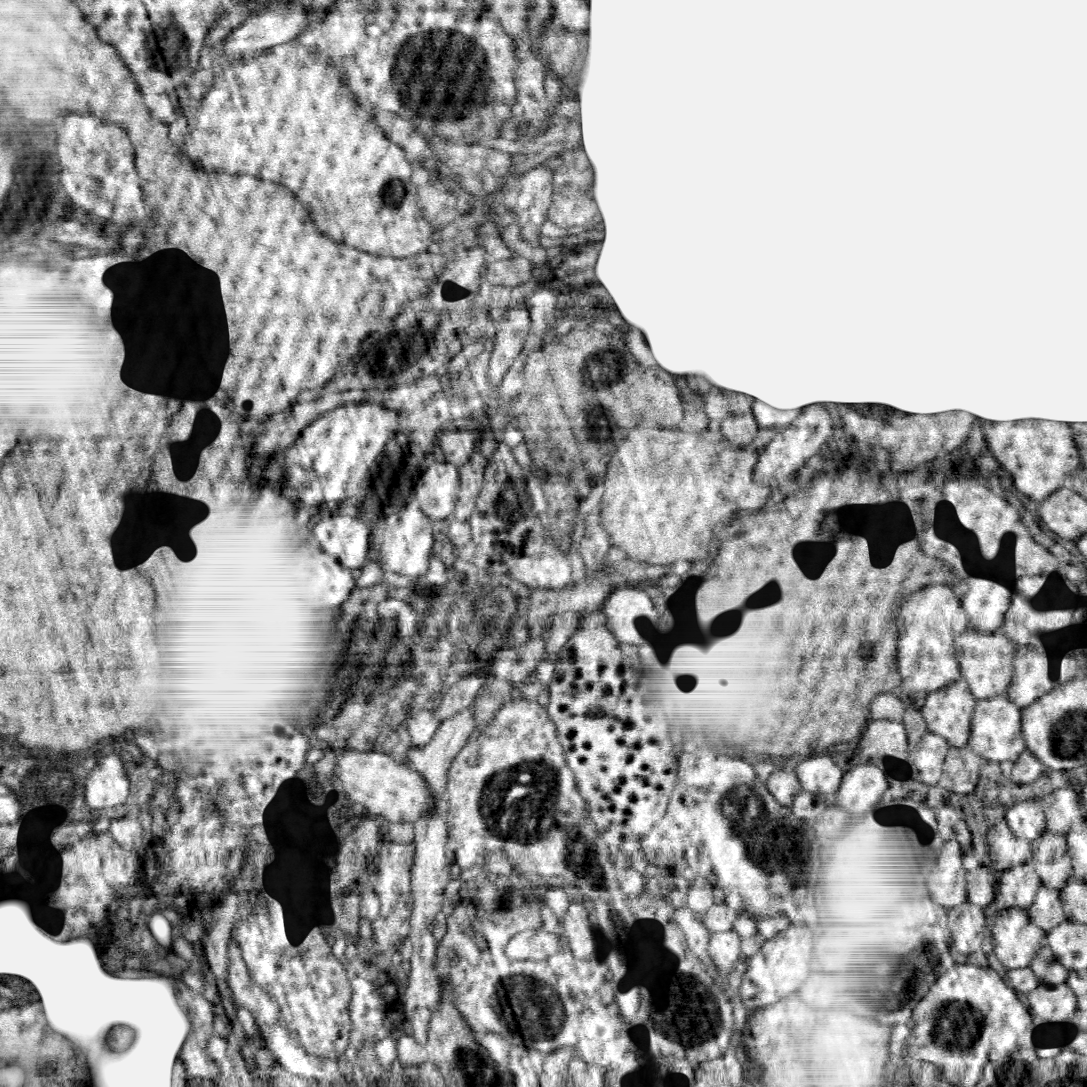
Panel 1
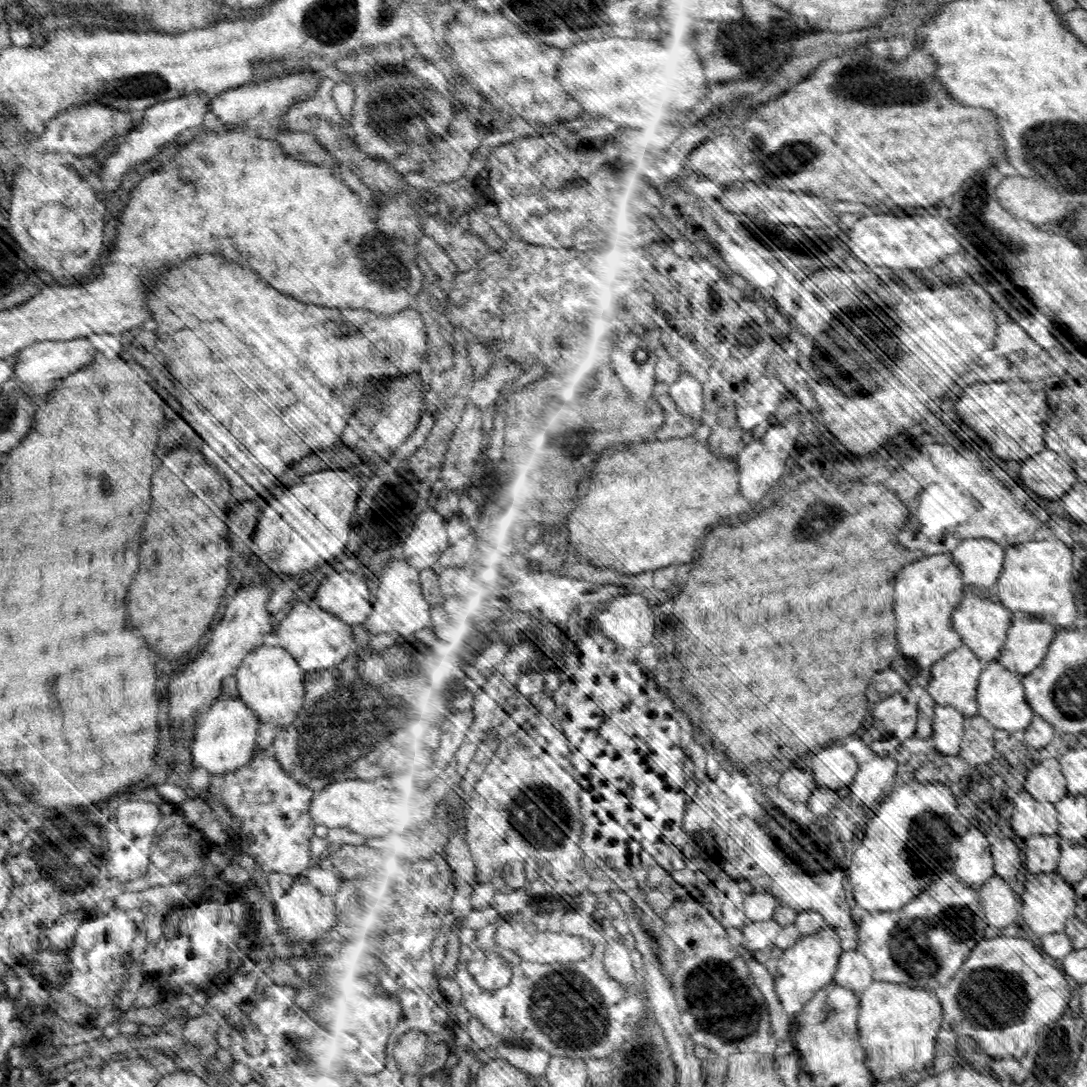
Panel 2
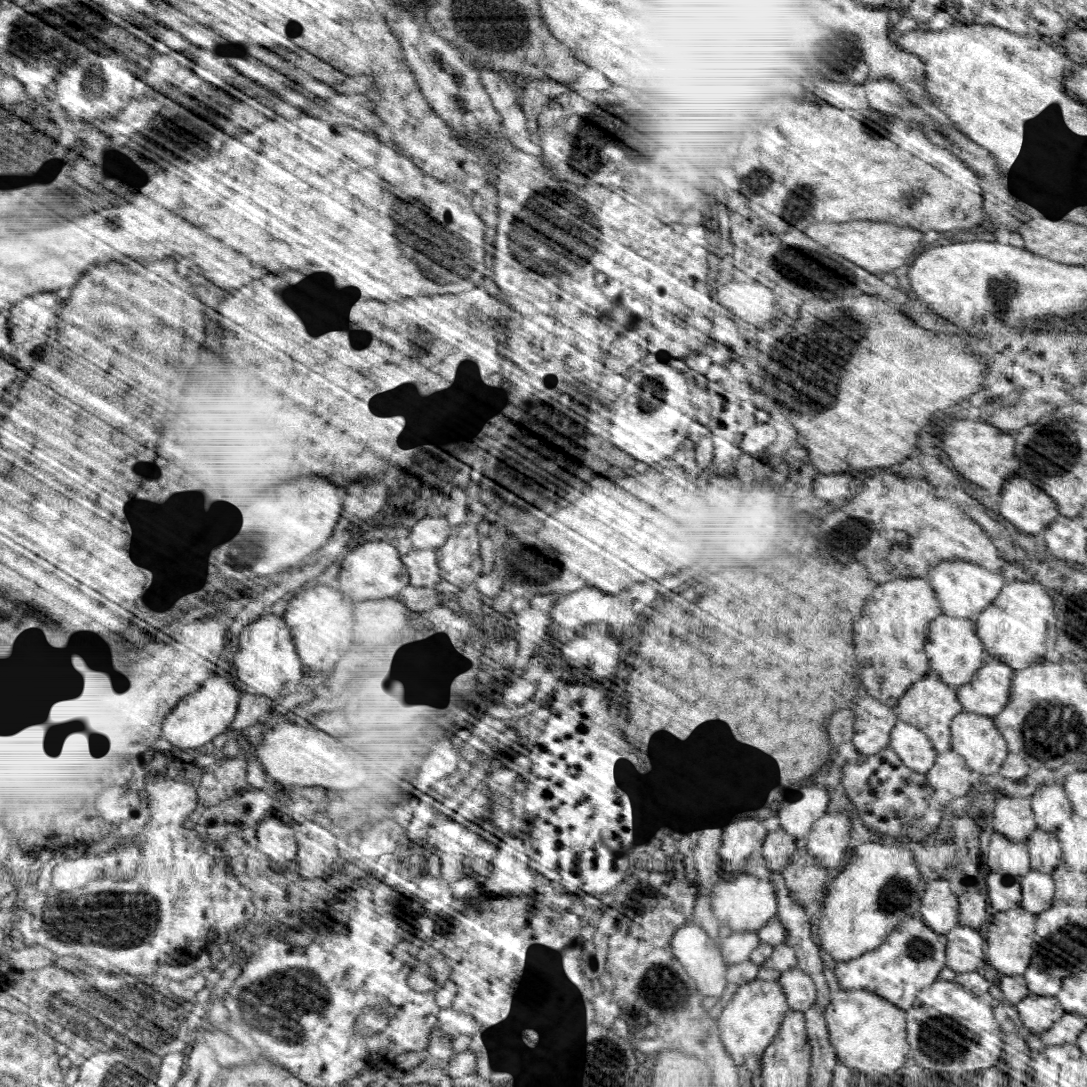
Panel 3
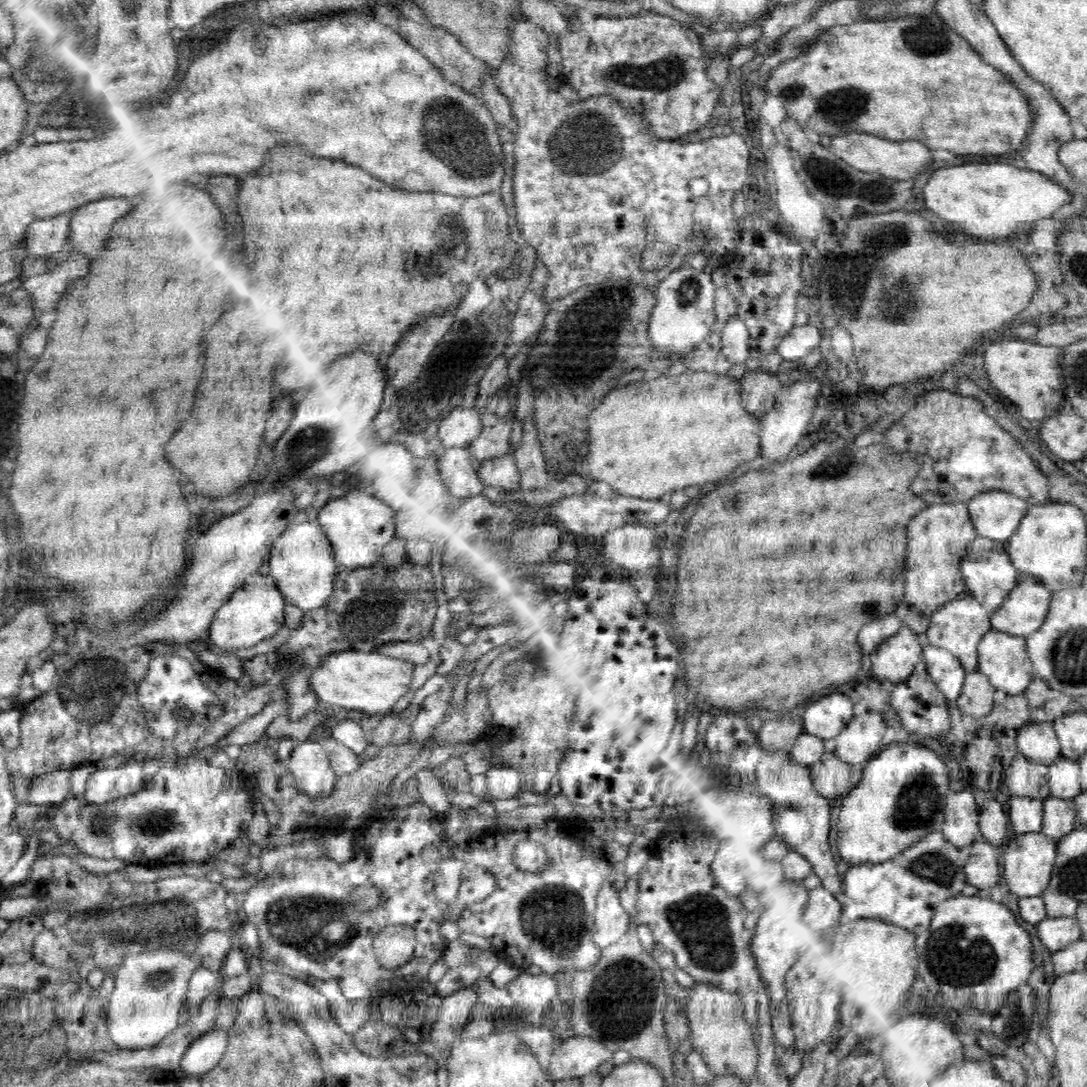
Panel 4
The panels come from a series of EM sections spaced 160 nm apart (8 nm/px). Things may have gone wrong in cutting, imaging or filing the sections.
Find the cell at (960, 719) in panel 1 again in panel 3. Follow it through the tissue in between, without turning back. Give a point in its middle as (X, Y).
(931, 704)

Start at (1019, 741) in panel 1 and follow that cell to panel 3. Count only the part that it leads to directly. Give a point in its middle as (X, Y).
(976, 737)

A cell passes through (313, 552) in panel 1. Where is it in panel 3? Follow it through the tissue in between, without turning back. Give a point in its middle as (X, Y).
(323, 622)

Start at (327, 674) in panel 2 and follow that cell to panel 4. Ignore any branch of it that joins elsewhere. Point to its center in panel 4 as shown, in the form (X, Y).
(368, 608)

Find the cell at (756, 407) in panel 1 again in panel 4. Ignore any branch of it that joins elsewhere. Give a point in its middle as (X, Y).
(804, 337)

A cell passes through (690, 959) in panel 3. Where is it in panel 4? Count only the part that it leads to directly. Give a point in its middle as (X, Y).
(731, 864)

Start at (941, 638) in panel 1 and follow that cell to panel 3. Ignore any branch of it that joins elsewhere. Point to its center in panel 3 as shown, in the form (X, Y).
(892, 650)

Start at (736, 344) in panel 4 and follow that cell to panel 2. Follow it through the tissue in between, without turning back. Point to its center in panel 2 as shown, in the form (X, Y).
(688, 393)

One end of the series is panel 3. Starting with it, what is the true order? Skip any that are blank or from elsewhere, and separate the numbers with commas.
3, 4, 2, 1

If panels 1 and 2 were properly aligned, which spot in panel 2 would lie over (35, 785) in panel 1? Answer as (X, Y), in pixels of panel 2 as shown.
(50, 856)

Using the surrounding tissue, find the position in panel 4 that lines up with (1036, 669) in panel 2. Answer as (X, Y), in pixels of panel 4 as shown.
(1046, 630)

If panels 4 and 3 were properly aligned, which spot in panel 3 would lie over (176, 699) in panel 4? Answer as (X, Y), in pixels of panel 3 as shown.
(144, 784)

